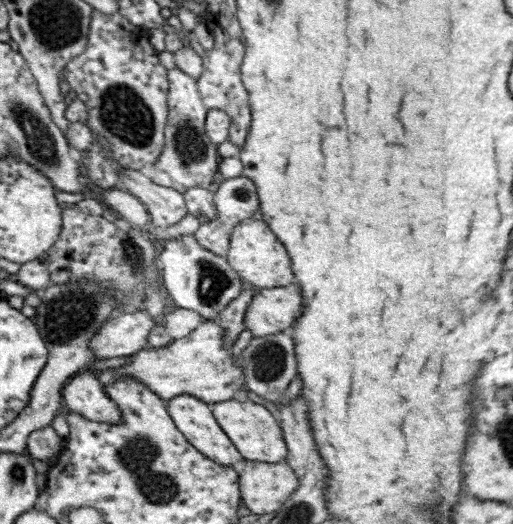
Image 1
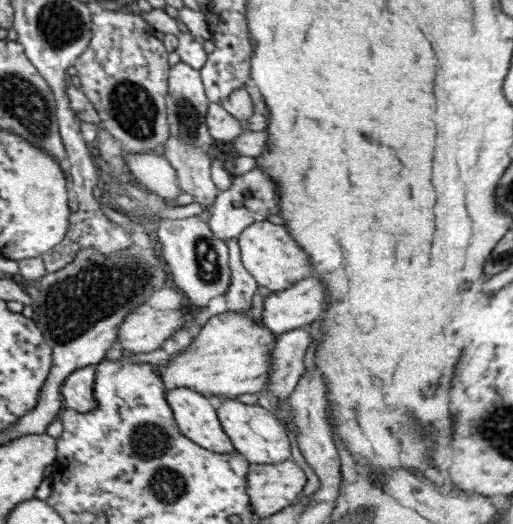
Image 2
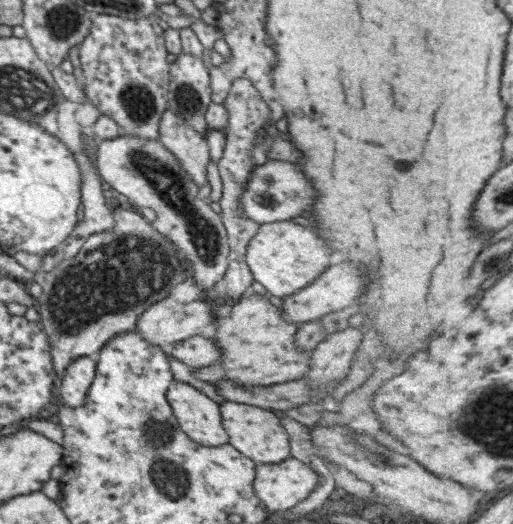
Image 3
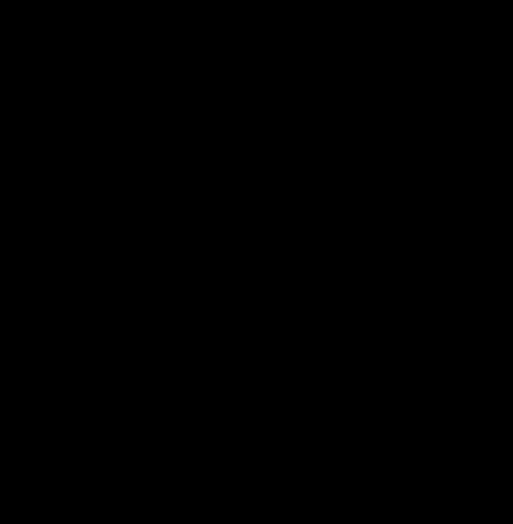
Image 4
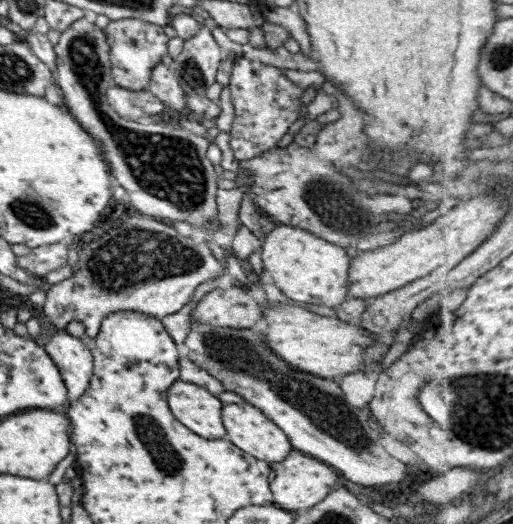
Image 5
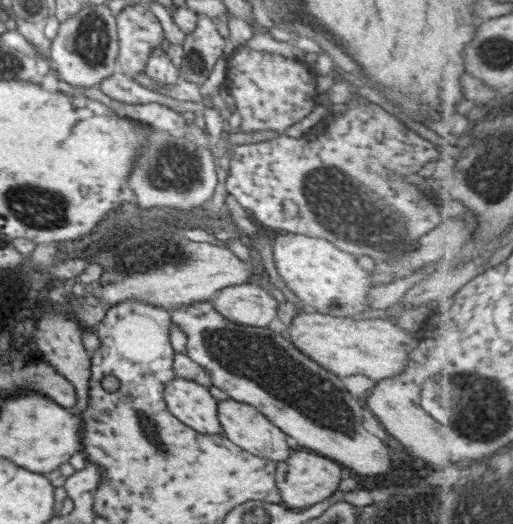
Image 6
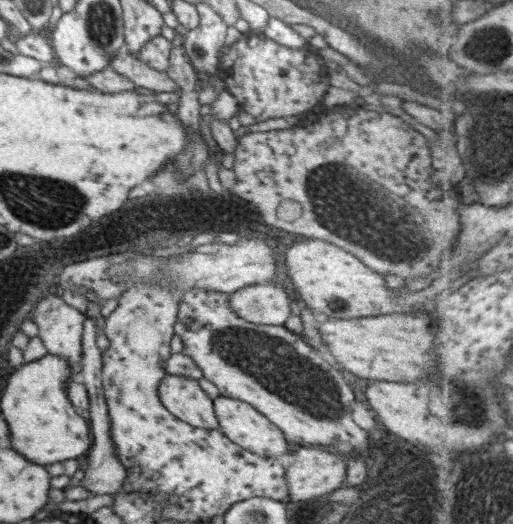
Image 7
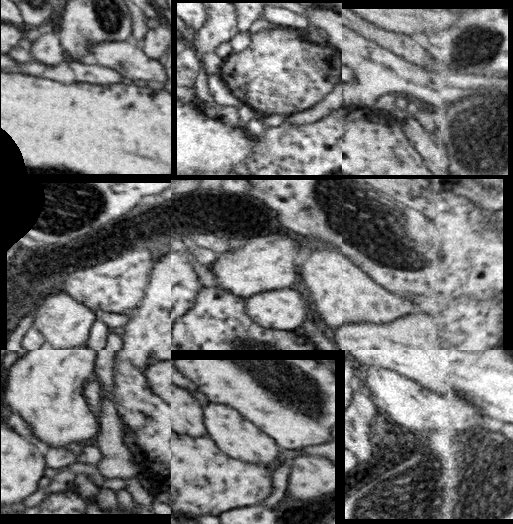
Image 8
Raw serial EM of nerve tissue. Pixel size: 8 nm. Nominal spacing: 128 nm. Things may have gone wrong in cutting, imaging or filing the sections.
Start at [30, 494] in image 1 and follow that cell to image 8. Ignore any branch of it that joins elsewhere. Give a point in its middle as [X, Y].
[45, 386]

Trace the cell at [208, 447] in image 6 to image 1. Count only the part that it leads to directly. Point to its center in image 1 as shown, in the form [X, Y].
[164, 509]

